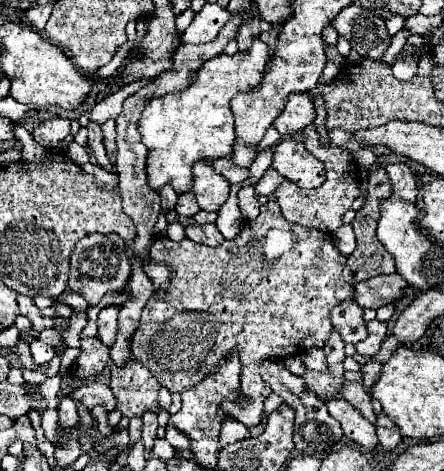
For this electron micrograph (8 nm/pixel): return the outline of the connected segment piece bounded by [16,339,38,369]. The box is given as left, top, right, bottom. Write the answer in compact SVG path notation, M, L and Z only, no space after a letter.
M24 339L18 341L16 351L18 351L18 361L20 361L22 367L28 367L28 369L36 369L36 367L38 367L38 365L34 363L34 359L32 359L32 355L30 355L30 349L28 349L28 343L26 343Z

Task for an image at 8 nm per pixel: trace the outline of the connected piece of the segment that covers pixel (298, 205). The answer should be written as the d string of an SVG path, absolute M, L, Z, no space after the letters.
M316 123L308 125L304 131L300 131L304 137L304 145L306 149L324 163L324 171L326 171L326 181L316 187L316 189L300 189L294 183L280 183L278 189L274 191L276 201L282 209L282 215L292 221L292 223L300 223L304 227L312 227L312 229L320 229L320 231L328 231L334 233L340 225L342 225L342 215L350 209L352 201L358 197L360 193L360 167L356 163L356 155L350 153L348 149L340 149L334 147L330 139L326 139L326 143L322 143L320 133L316 129Z

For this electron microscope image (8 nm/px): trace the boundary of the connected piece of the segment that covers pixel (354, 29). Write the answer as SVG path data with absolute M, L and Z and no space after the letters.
M348 5L334 17L336 31L346 37L360 57L380 59L392 43L386 21L380 15L366 15L360 5Z

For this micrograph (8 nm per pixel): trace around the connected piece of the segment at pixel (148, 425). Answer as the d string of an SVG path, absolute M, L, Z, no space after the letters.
M144 413L142 421L144 421L144 425L142 425L142 443L144 443L146 453L150 453L152 447L154 447L154 441L156 441L158 421L156 421L156 415L154 413Z

